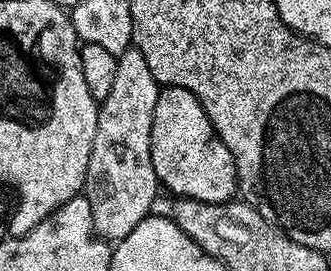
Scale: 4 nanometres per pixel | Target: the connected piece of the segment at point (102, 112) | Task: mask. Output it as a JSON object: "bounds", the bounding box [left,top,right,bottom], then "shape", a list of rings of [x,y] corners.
{"bounds":[84,49,160,241],"shape":[[[131,49],[118,56],[116,78],[108,97],[98,108],[98,124],[96,137],[92,141],[92,157],[88,157],[88,173],[84,194],[92,205],[92,221],[94,234],[100,239],[117,241],[128,237],[140,221],[151,214],[153,199],[160,195],[160,184],[156,177],[156,169],[152,165],[150,152],[150,134],[160,84],[152,77],[152,69],[148,69],[148,61],[144,61],[144,53]]]}

